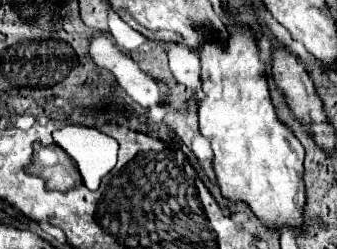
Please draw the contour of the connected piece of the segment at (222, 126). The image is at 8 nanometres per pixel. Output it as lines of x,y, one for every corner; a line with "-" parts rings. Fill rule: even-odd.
231,25
231,35
227,45
221,43
207,43
199,51
201,65
203,65
203,103
199,105
199,131
211,143
213,149
213,169
217,183
221,187
223,197
237,205
247,205
253,215
271,231
281,233
283,227
293,231
301,231
305,227
303,211
305,211
305,183
303,183
303,145
291,133
287,125
277,119
275,107
269,97
267,79
261,75
265,67
259,59
259,47
255,37
245,27

